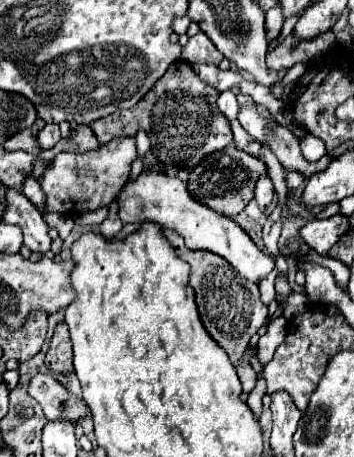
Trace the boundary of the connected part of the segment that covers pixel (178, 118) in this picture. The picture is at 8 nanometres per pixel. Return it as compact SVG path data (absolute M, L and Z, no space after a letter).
M177 61L135 107L115 111L115 115L97 119L89 127L103 145L111 139L135 137L137 131L143 129L151 139L151 151L165 169L191 171L191 167L197 167L207 155L233 143L229 121L217 109L217 97L217 89L205 85L187 63Z

